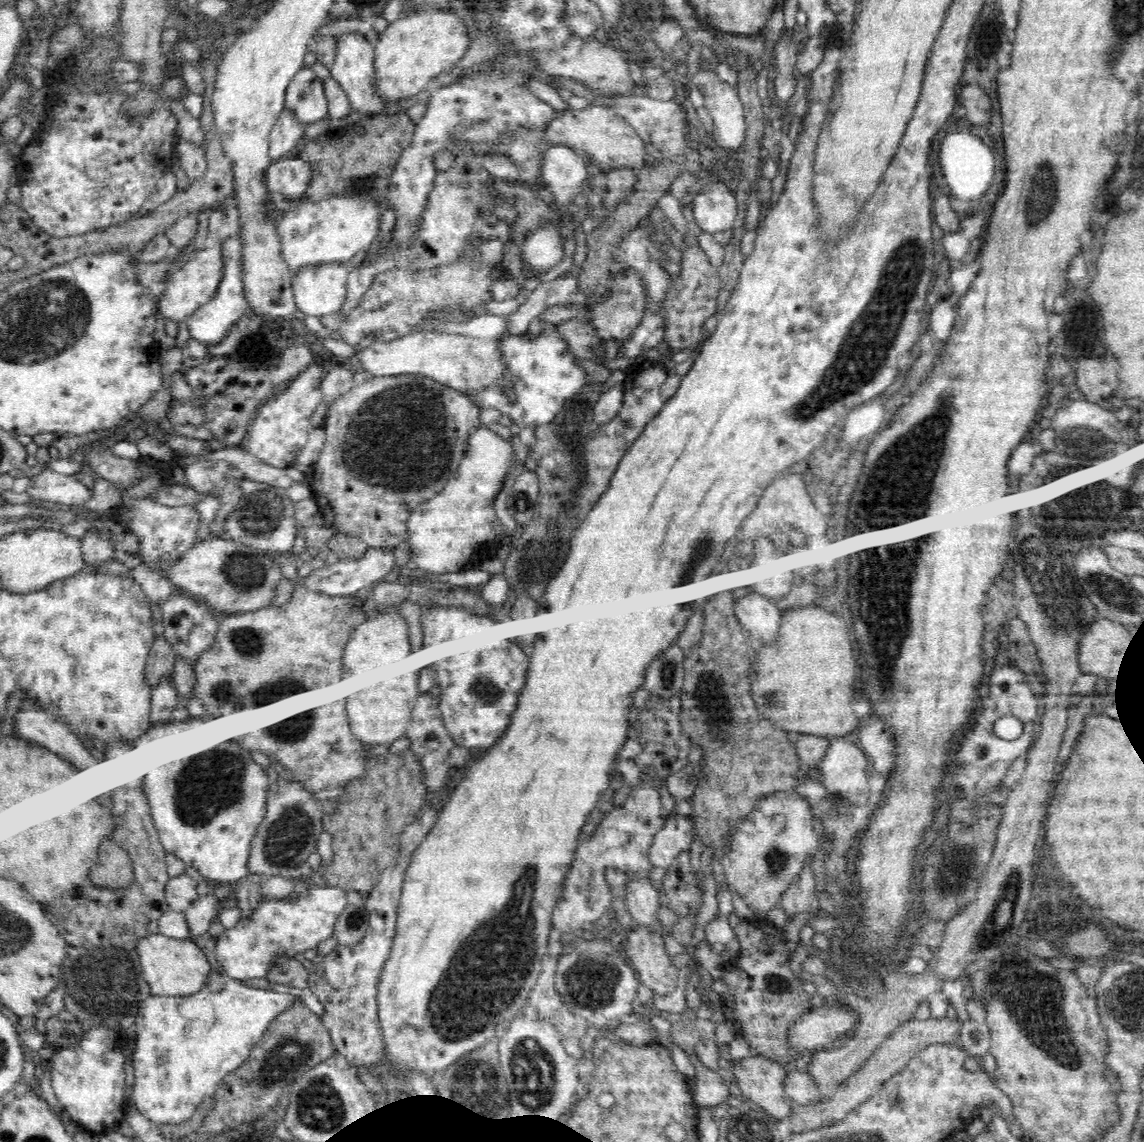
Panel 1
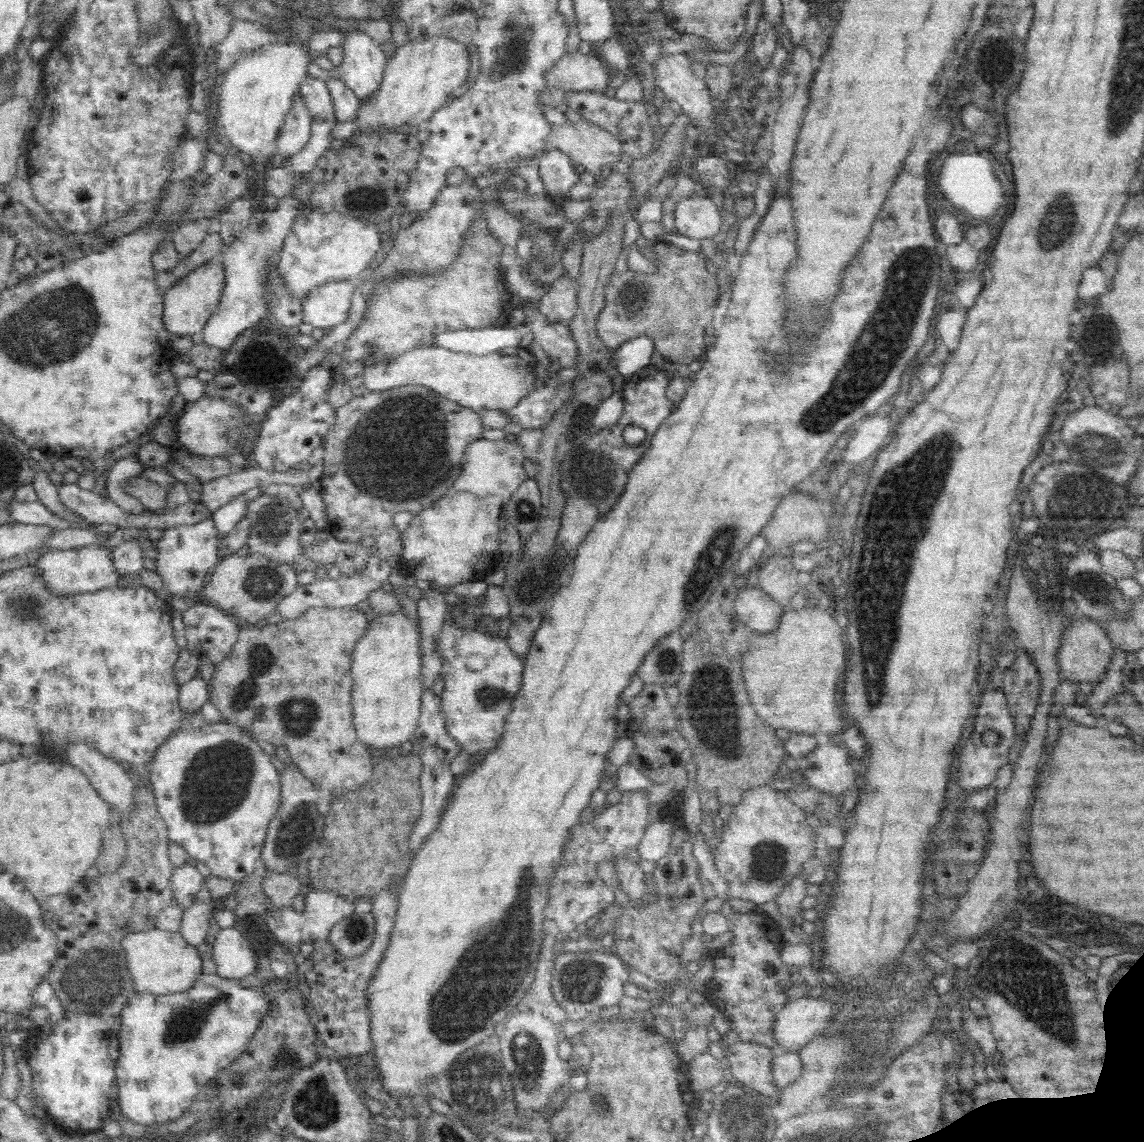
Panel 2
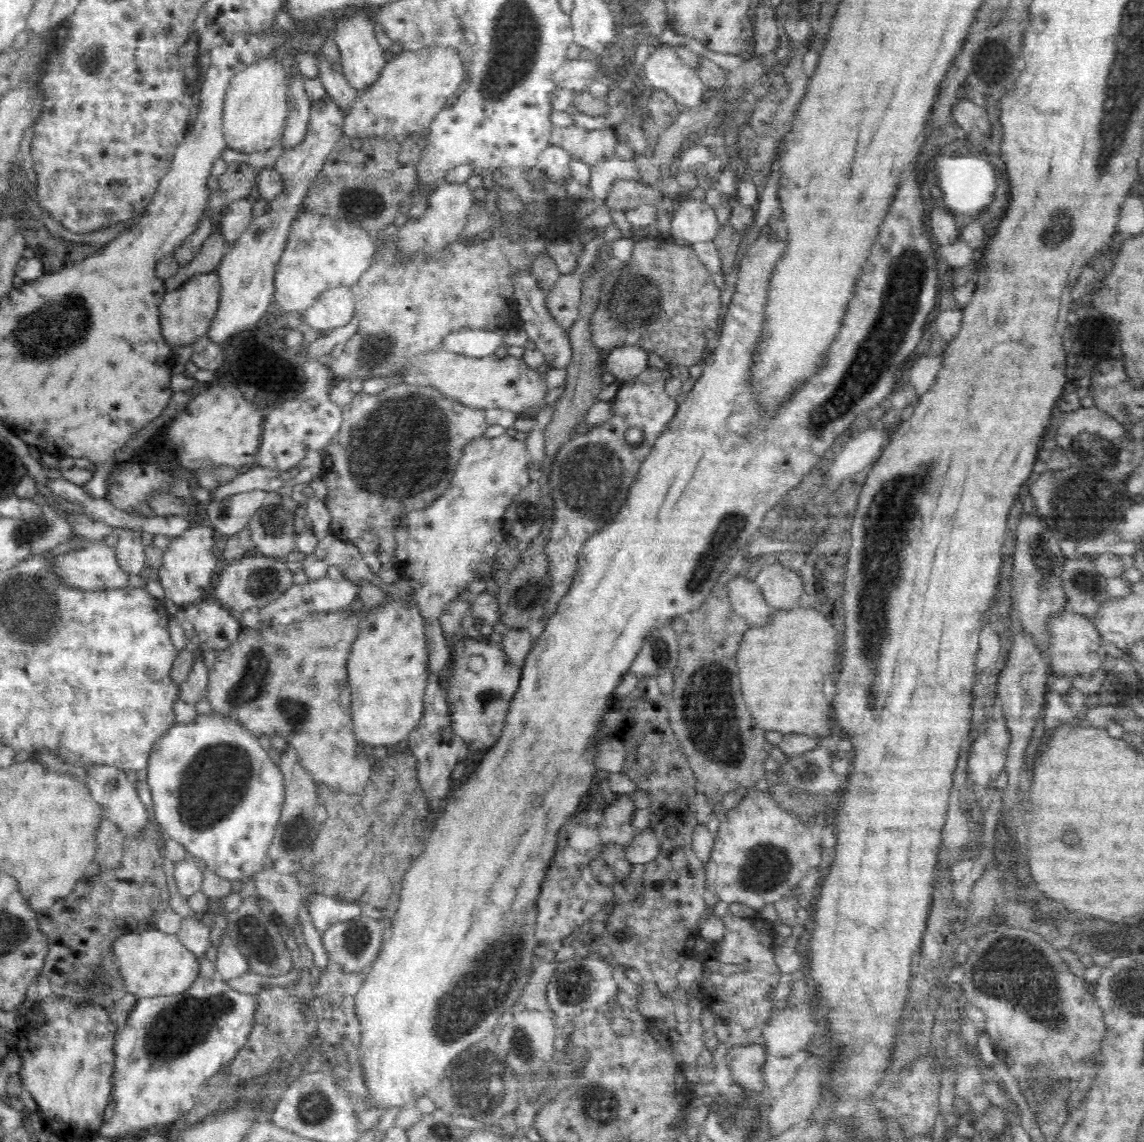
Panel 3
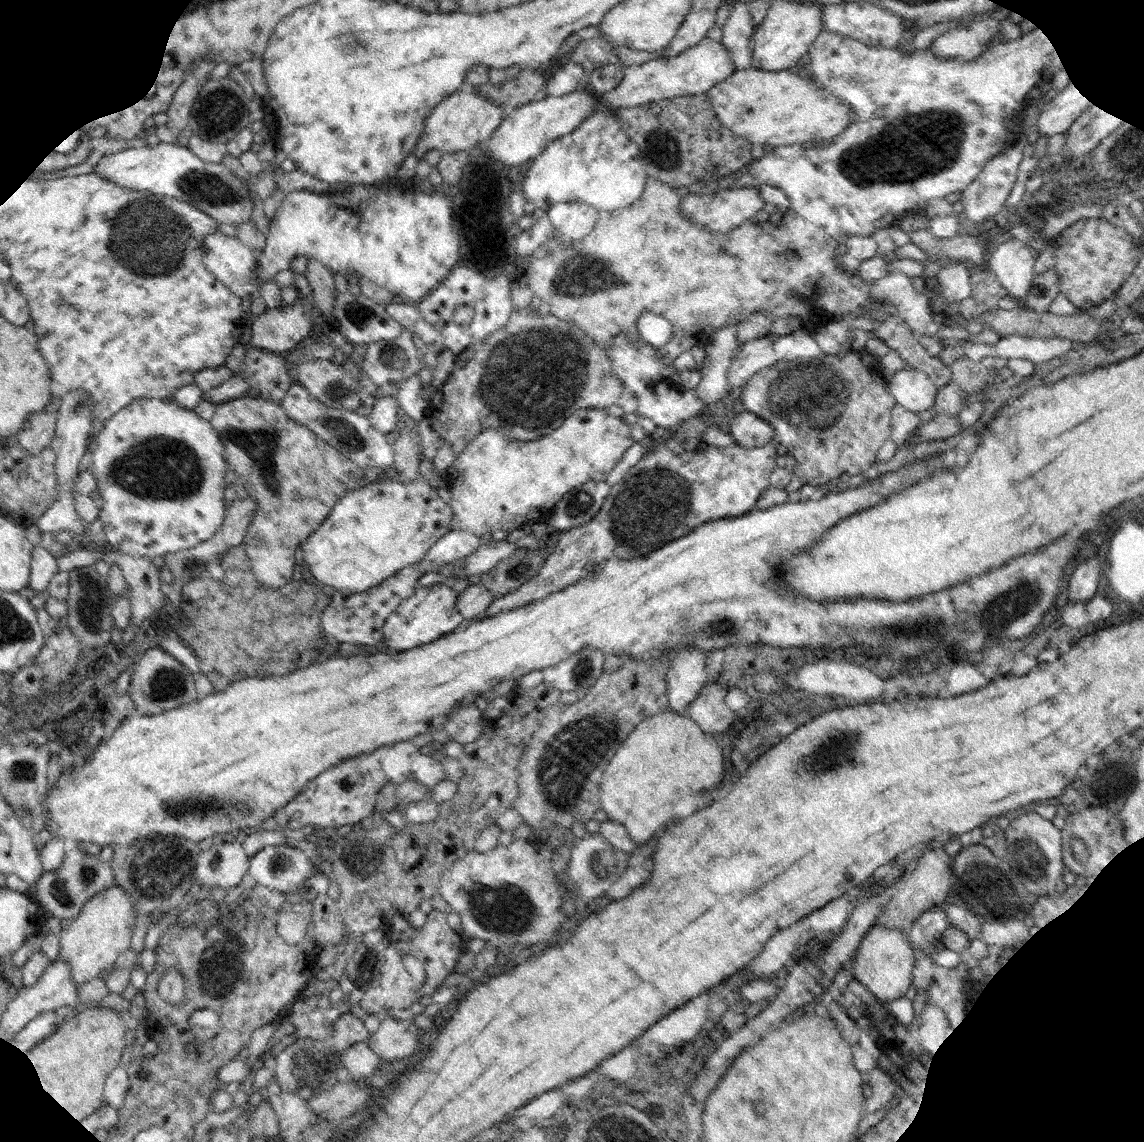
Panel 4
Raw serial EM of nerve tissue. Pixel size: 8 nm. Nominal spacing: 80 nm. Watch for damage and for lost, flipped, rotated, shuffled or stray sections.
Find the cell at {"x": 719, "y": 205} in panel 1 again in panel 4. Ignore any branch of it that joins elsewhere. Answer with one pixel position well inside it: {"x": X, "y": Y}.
{"x": 912, "y": 390}

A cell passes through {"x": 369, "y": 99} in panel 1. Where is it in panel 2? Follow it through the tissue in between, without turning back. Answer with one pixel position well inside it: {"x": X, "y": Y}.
{"x": 363, "y": 64}

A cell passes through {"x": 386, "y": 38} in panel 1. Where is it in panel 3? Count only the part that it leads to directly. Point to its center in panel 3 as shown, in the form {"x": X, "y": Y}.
{"x": 415, "y": 85}

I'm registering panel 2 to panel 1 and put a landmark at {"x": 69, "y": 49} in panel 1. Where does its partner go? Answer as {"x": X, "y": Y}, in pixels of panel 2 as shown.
{"x": 73, "y": 32}

